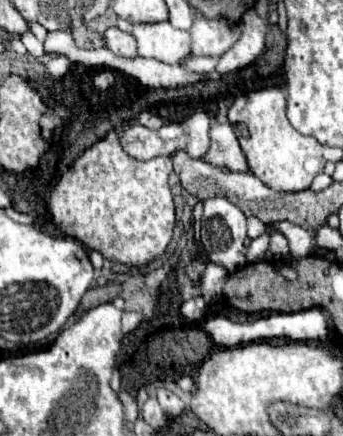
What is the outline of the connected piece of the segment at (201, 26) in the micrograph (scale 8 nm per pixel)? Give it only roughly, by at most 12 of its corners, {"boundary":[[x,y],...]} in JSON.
{"boundary":[[195,18],[191,54],[221,56],[241,36],[237,24]]}

